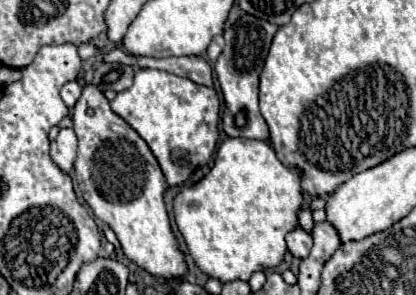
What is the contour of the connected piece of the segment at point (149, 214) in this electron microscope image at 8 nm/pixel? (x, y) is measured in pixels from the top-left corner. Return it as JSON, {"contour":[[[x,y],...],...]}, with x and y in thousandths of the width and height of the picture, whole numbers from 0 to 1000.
{"contour":[[[224,285],[200,292],[195,332],[185,339],[175,366],[175,441],[190,475],[185,536],[180,536],[180,597],[185,597],[190,644],[200,651],[200,671],[224,712],[224,725],[281,793],[281,814],[296,834],[296,861],[315,888],[349,908],[368,936],[392,936],[392,942],[435,936],[450,915],[450,902],[425,834],[425,807],[411,786],[406,732],[397,719],[397,685],[392,685],[397,603],[353,481],[296,400],[286,400],[267,373],[252,319]]]}

